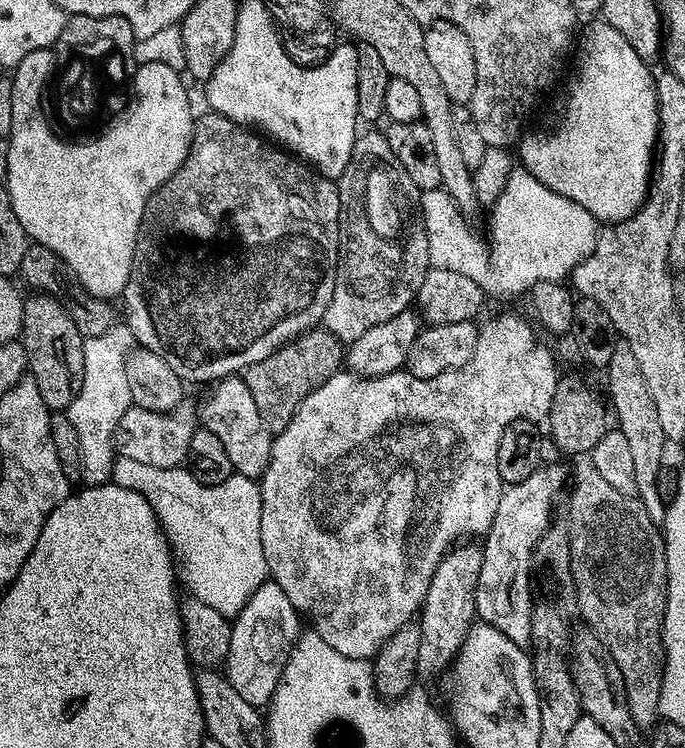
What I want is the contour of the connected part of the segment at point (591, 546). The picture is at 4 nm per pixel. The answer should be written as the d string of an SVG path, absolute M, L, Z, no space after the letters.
M585 466L576 472L576 485L568 500L566 523L570 570L574 574L579 619L588 623L585 625L604 643L605 652L610 654L610 658L614 658L626 686L630 718L634 718L640 729L651 729L658 720L658 698L664 677L662 629L668 597L668 575L661 529L657 521L646 514L643 504L636 496L618 494L618 490L614 490L614 486L610 486L610 482L606 482L606 478L602 478L602 474L598 474L598 470L591 466Z

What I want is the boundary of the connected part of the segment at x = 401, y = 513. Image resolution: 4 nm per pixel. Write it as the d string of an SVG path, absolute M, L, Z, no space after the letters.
M496 316L485 324L481 323L478 346L474 346L470 362L429 380L414 378L414 374L406 370L385 376L357 376L347 370L336 372L329 380L322 382L318 390L311 392L296 408L288 425L275 433L270 460L258 481L262 498L262 550L268 563L268 575L278 586L282 586L282 594L290 598L301 617L312 623L309 625L320 635L322 642L334 646L338 654L371 661L380 647L419 613L424 605L426 590L430 590L430 578L434 578L434 570L449 548L465 538L487 537L506 487L498 474L498 442L502 442L502 430L506 430L506 426L515 420L547 421L550 402L554 402L558 379L556 360L540 344L532 333L533 325L529 324L520 316Z

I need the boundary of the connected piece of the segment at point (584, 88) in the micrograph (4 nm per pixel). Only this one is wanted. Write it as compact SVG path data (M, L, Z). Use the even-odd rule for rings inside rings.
M603 22L589 26L584 41L581 44L579 41L575 56L576 69L572 72L568 97L564 100L564 121L560 128L540 128L529 136L527 133L519 141L518 160L523 168L534 174L534 178L538 178L538 182L542 182L542 186L550 186L554 194L578 202L582 210L590 210L597 222L617 224L634 215L648 196L660 134L654 72L614 26Z

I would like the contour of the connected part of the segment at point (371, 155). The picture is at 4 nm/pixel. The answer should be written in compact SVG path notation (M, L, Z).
M383 131L357 135L350 162L338 181L340 190L340 225L338 226L338 266L334 294L324 311L323 327L340 340L351 342L362 338L366 330L387 322L394 314L413 307L418 290L429 270L428 243L424 215L420 213L420 189L410 182L410 174L402 170L402 162L394 158L390 142Z

